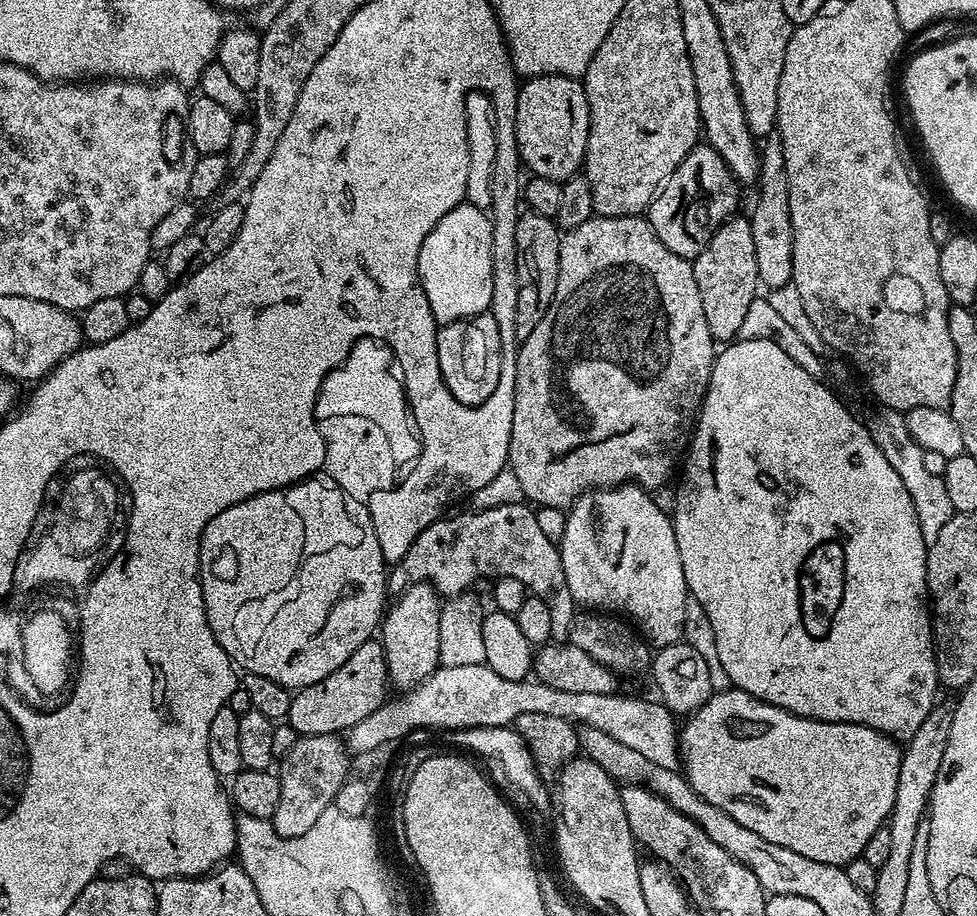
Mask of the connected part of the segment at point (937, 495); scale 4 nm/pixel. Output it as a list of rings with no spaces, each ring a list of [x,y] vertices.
[[[881,407],[879,411],[876,421],[871,421],[870,424],[872,437],[882,450],[882,454],[886,454],[886,462],[894,466],[898,478],[902,478],[903,484],[906,485],[906,491],[910,493],[910,502],[914,502],[914,514],[918,514],[918,526],[922,538],[925,544],[932,544],[934,538],[938,538],[942,526],[946,526],[946,522],[950,522],[950,518],[954,515],[946,491],[946,482],[939,471],[932,472],[931,466],[928,465],[929,457],[924,449],[918,446],[918,442],[908,437],[904,413],[886,407]]]

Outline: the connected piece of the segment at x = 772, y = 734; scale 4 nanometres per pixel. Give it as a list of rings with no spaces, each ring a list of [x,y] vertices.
[[[731,687],[724,692],[713,692],[711,698],[701,708],[687,717],[679,729],[679,749],[682,768],[690,786],[699,796],[706,798],[706,802],[710,802],[710,806],[718,806],[718,810],[730,814],[730,818],[734,818],[734,822],[746,826],[746,830],[754,830],[754,834],[766,838],[766,842],[774,842],[774,846],[786,846],[786,850],[794,850],[804,857],[810,858],[813,862],[843,866],[852,860],[861,859],[866,850],[866,842],[870,842],[870,838],[874,838],[878,829],[887,825],[888,817],[892,815],[894,794],[898,794],[898,770],[900,769],[902,748],[893,737],[865,724],[826,722],[825,720],[811,720],[795,716],[778,706],[767,704],[746,694],[741,688]]]

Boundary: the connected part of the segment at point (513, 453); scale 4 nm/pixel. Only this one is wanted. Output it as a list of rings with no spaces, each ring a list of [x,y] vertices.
[[[593,215],[592,219],[582,222],[582,226],[574,226],[573,228],[567,229],[560,238],[558,290],[554,290],[554,298],[550,302],[550,310],[546,310],[546,314],[542,314],[538,326],[534,326],[534,330],[530,330],[530,338],[519,341],[519,348],[517,350],[517,377],[515,379],[515,385],[512,388],[514,390],[514,418],[508,426],[507,467],[514,470],[514,474],[517,476],[518,482],[524,491],[524,500],[541,508],[562,508],[567,510],[575,504],[579,496],[597,488],[614,488],[618,484],[631,484],[635,482],[639,484],[641,488],[651,490],[669,483],[669,481],[673,479],[671,477],[672,471],[674,471],[675,468],[677,471],[678,465],[682,460],[682,453],[687,449],[690,443],[692,430],[696,427],[696,417],[700,415],[700,405],[703,404],[704,396],[708,393],[708,383],[710,382],[710,374],[712,373],[713,359],[714,341],[710,334],[710,326],[706,326],[706,314],[702,310],[702,294],[698,294],[698,282],[694,282],[694,270],[692,269],[691,263],[682,258],[678,258],[678,254],[674,254],[674,250],[666,250],[666,246],[662,246],[662,242],[658,242],[658,234],[654,234],[654,230],[648,225],[648,221],[643,215]]]

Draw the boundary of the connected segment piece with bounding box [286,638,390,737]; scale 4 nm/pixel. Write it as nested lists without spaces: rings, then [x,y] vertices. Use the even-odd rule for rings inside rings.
[[[379,639],[367,640],[334,674],[314,682],[314,686],[299,689],[293,695],[286,723],[293,728],[299,737],[326,734],[334,736],[344,734],[364,718],[369,717],[383,706],[390,692],[388,667],[384,657],[384,645]]]

